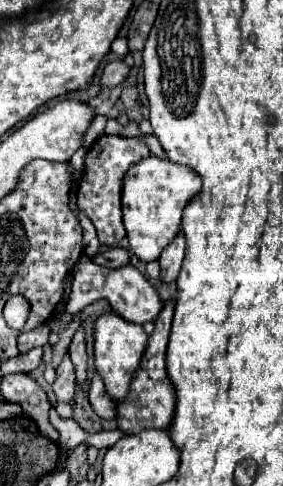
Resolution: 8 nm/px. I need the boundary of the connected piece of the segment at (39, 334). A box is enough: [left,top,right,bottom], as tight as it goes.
[18,325,50,355]

